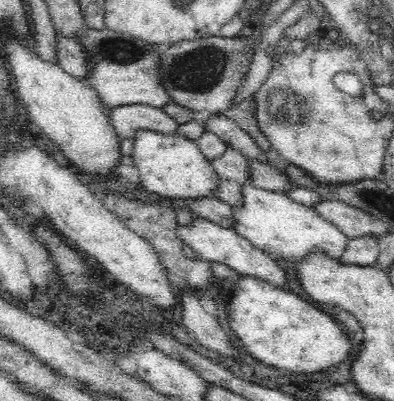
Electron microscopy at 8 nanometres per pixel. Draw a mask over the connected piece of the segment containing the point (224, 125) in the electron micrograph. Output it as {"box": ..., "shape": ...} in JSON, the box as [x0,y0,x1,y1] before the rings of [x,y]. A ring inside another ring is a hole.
{"box":[202,113,266,162],"shape":[[[223,113],[209,115],[202,121],[202,125],[204,132],[216,134],[220,140],[239,150],[246,158],[260,162],[266,161],[266,153],[262,149],[258,149],[256,141]]]}

